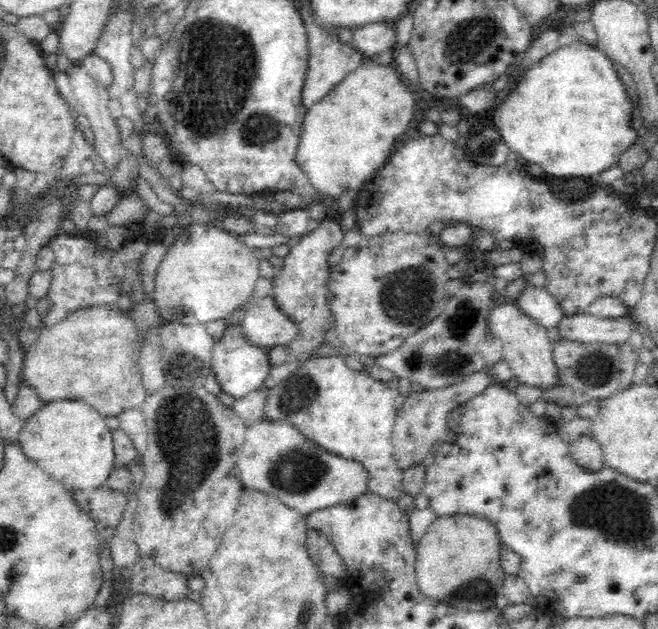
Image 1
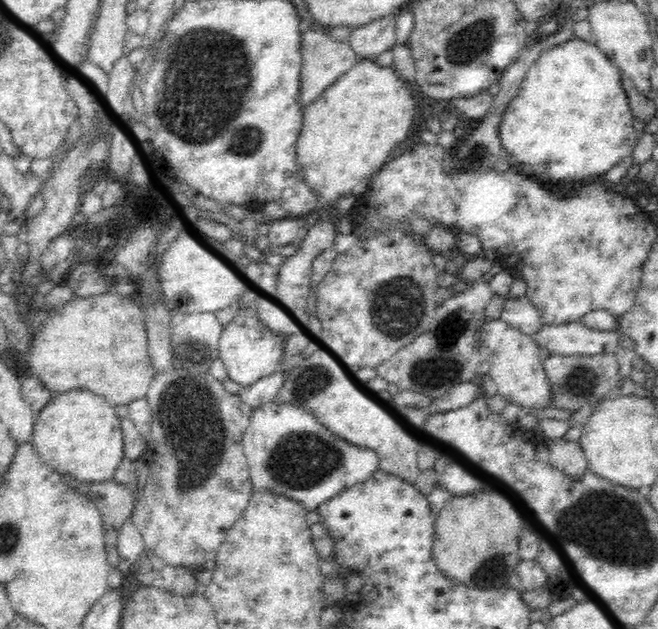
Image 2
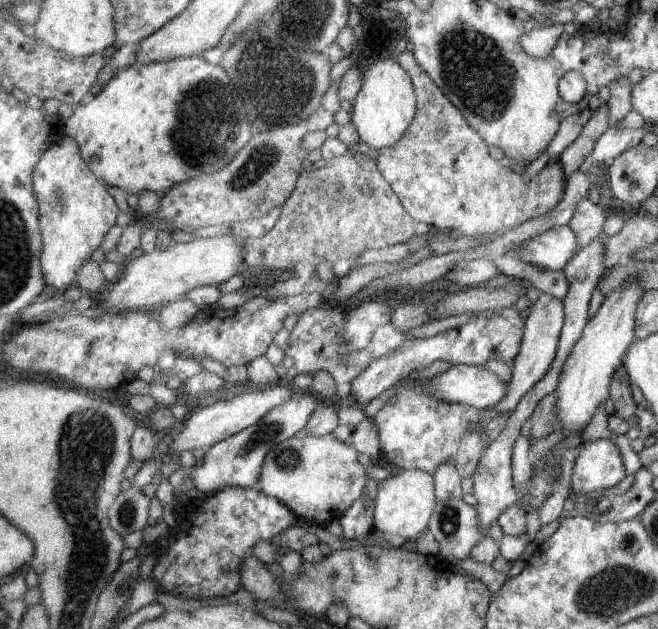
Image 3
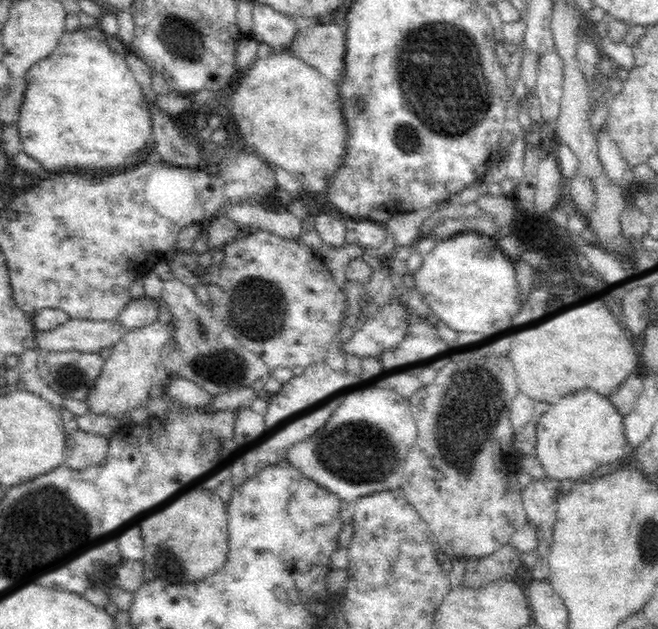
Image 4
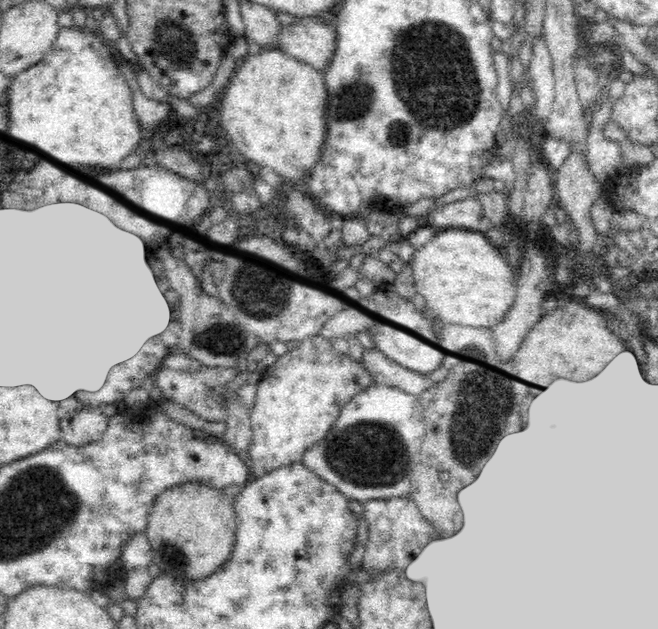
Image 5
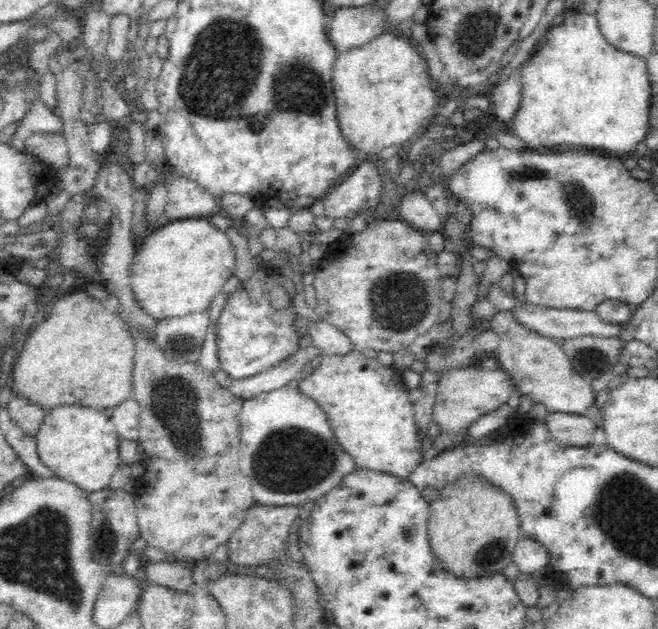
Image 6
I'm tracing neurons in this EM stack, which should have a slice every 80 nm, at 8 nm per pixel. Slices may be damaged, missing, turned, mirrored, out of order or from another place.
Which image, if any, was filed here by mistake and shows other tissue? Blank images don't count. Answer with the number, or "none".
3

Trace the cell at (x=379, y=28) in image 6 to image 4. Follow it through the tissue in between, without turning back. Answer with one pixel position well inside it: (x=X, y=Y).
(x=322, y=48)

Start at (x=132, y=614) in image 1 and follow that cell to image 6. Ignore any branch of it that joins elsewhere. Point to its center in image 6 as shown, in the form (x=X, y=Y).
(x=189, y=628)

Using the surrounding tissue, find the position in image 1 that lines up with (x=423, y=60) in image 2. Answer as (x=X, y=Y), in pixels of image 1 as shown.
(x=429, y=54)

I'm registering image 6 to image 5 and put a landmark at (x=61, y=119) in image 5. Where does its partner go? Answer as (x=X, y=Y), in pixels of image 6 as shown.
(x=590, y=107)

